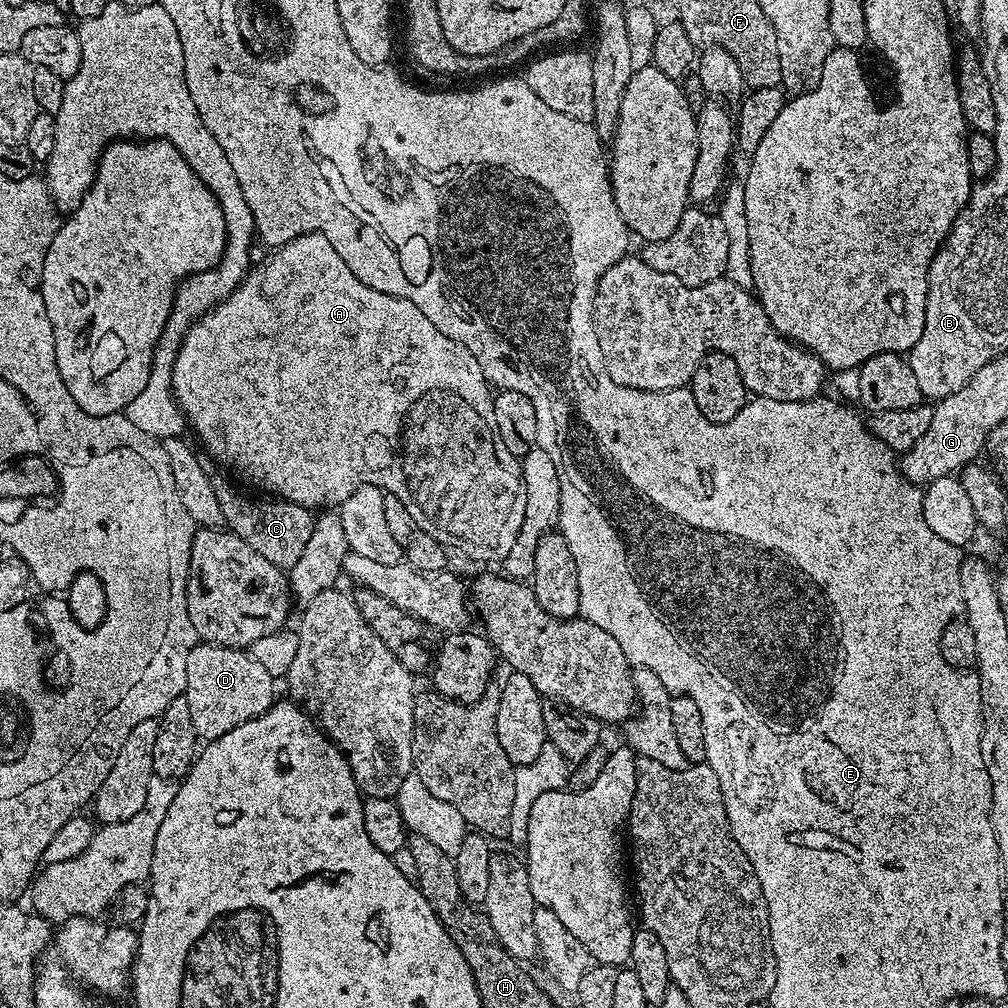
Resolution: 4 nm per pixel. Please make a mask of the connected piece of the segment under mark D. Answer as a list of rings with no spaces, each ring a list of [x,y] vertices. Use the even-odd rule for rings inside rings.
[[[198,642],[190,650],[190,658],[186,658],[186,686],[184,697],[190,706],[190,719],[194,722],[194,730],[201,741],[207,742],[226,734],[226,730],[234,730],[234,726],[242,726],[242,722],[250,722],[254,718],[264,716],[277,699],[274,677],[266,674],[266,669],[243,648],[223,648],[220,644]]]

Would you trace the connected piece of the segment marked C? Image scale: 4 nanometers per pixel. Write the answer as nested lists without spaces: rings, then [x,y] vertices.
[[[217,487],[218,502],[222,506],[224,524],[238,538],[242,538],[262,558],[279,568],[291,570],[300,564],[302,554],[306,550],[306,542],[310,542],[310,534],[314,530],[314,512],[311,508],[303,508],[289,500],[279,498],[260,498],[243,496],[232,488]]]

